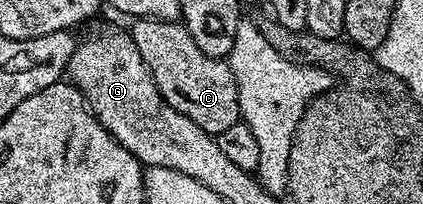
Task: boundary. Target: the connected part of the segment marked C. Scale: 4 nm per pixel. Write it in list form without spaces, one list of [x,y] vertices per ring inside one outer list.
[[[144,18],[132,25],[132,41],[168,105],[215,137],[241,120],[239,89],[229,62],[204,54],[177,20]]]

